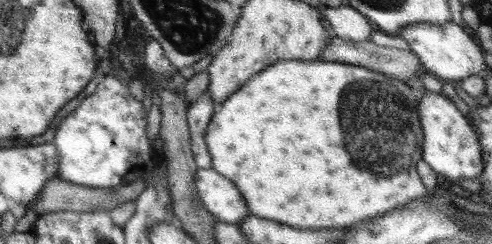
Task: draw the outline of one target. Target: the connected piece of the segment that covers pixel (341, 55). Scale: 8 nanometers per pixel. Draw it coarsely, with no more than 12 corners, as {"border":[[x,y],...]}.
{"border":[[336,36],[319,59],[403,81],[421,65],[411,50]]}

